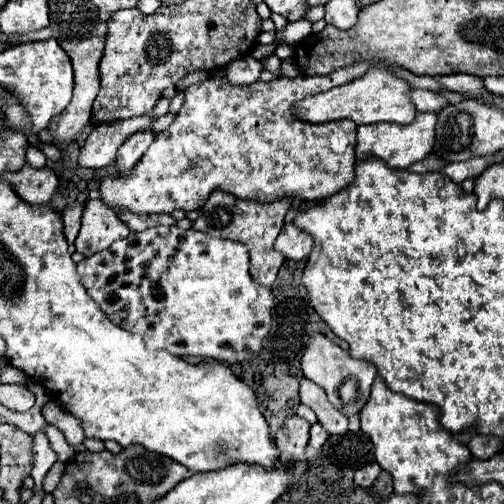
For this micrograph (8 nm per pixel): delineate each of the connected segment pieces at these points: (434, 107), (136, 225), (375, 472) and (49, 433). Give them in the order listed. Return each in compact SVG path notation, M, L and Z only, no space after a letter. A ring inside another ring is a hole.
M413 90L411 98L419 112L435 112L437 114L447 106L447 100L441 94L431 92L431 90Z
M115 210L117 216L133 230L133 232L141 232L145 228L153 228L153 226L159 226L159 224L173 224L175 220L169 216L169 214L157 214L157 216L133 216L131 212L121 212L121 210Z
M371 462L371 464L367 464L367 466L363 466L363 468L359 468L355 472L355 484L361 486L361 488L371 488L371 484L379 476L379 472L381 472L379 464L377 462Z
M47 423L43 431L50 440L51 448L57 454L58 461L67 463L75 456L75 450L72 446L69 446L63 433L58 428Z

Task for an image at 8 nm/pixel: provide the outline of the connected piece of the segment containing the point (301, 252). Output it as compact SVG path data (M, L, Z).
M285 224L275 240L275 248L283 252L283 256L289 260L307 260L313 246L313 238L295 224Z

